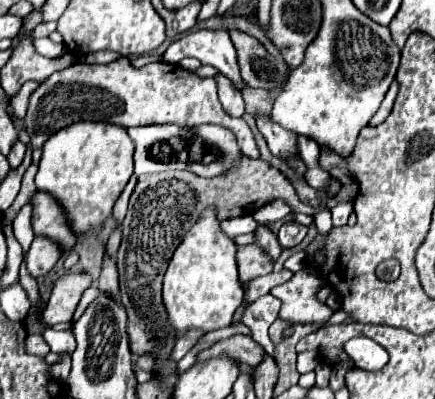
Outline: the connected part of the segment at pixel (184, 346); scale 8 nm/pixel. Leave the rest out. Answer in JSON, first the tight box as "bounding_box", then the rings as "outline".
{"bounding_box":[168,330,204,361],"outline":[[[192,330],[190,333],[186,333],[184,337],[176,339],[176,345],[174,345],[174,349],[170,351],[168,359],[172,359],[172,361],[180,361],[180,359],[194,347],[194,343],[196,343],[196,339],[198,339],[200,335],[204,335],[204,333],[200,333],[198,330]]]}

